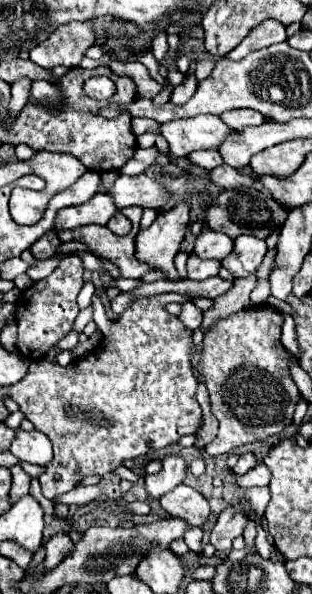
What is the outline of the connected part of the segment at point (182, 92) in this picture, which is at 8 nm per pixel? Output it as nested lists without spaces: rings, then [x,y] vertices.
[[[194,64],[190,66],[190,72],[188,72],[188,76],[186,76],[186,80],[180,84],[180,86],[176,86],[174,88],[174,92],[172,92],[172,104],[176,104],[176,106],[182,106],[184,102],[188,102],[190,98],[192,98],[192,94],[196,92],[196,78],[192,76],[192,70],[194,70]]]

